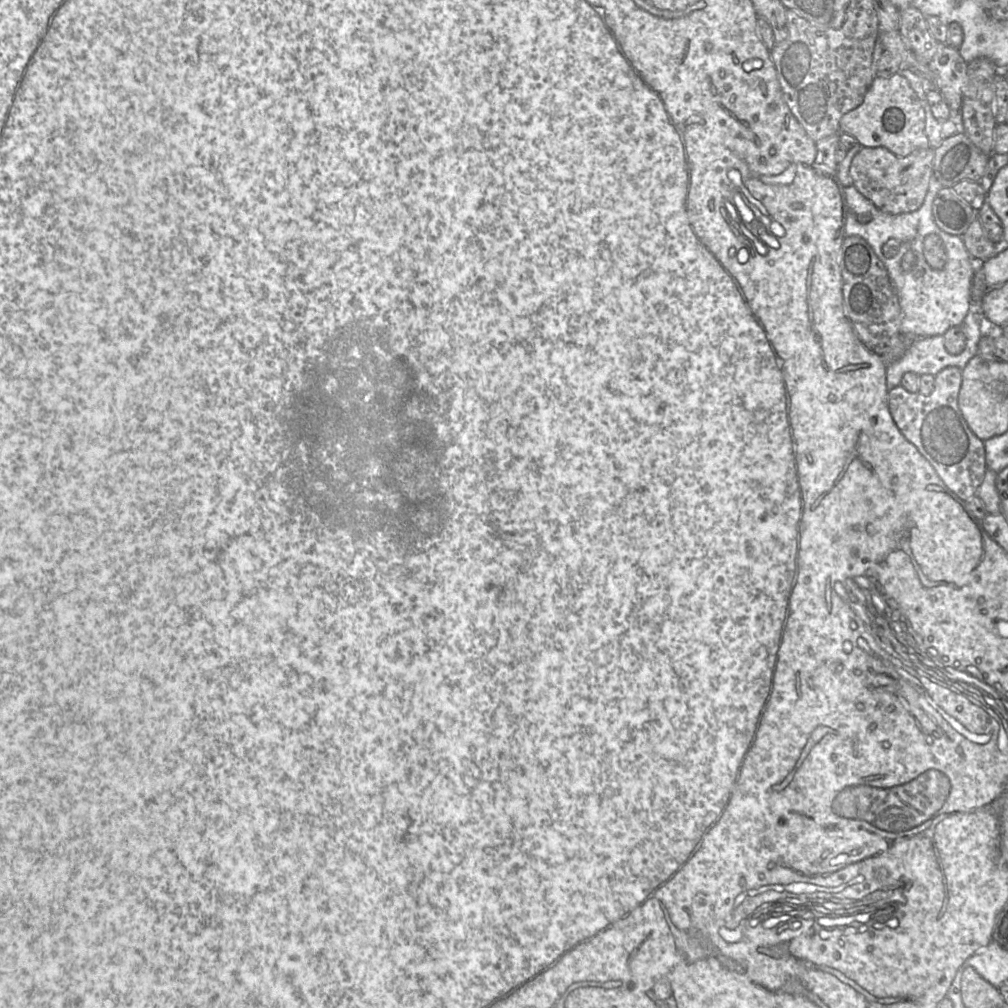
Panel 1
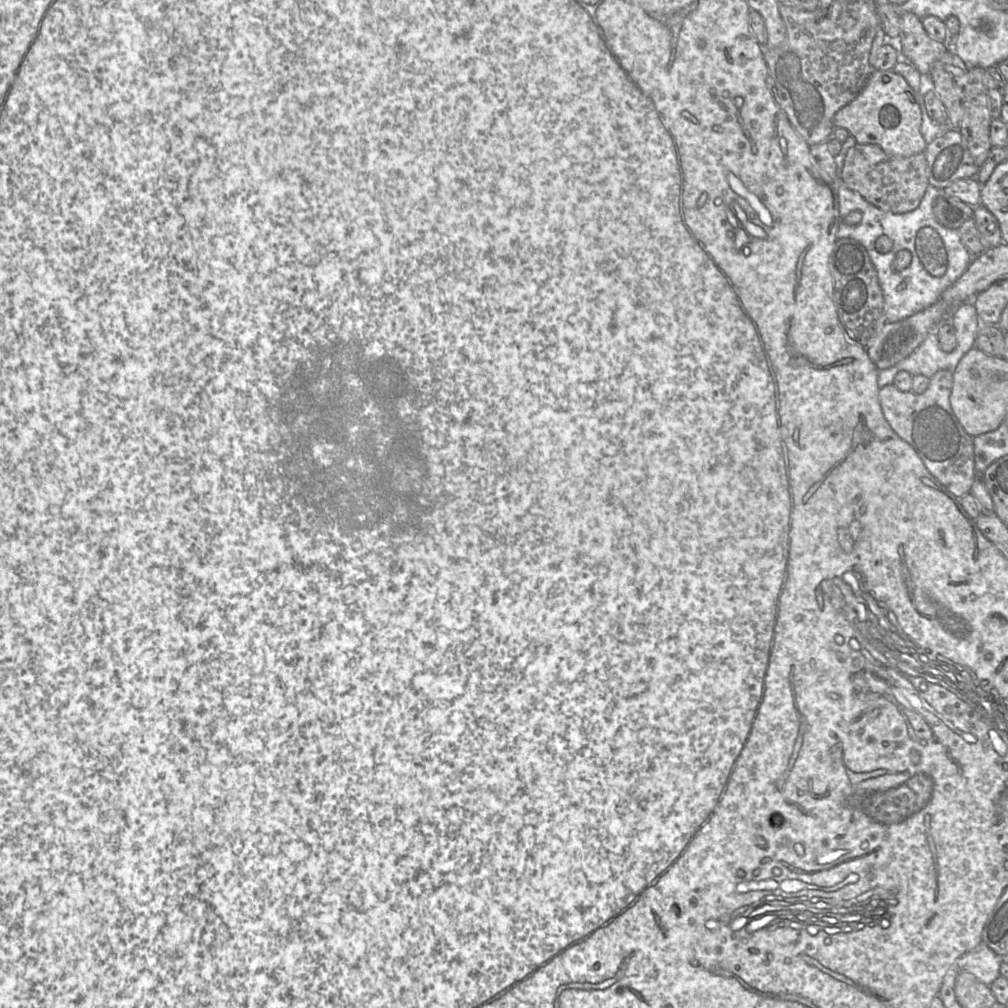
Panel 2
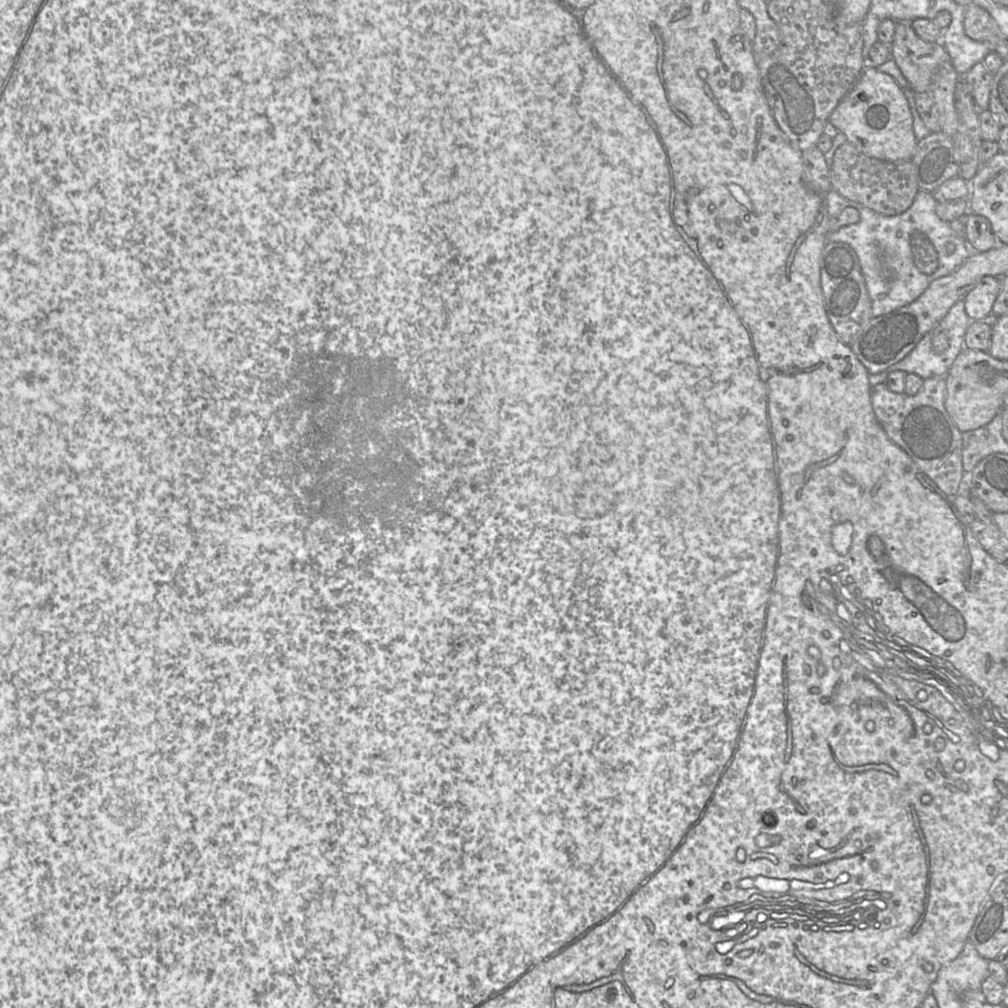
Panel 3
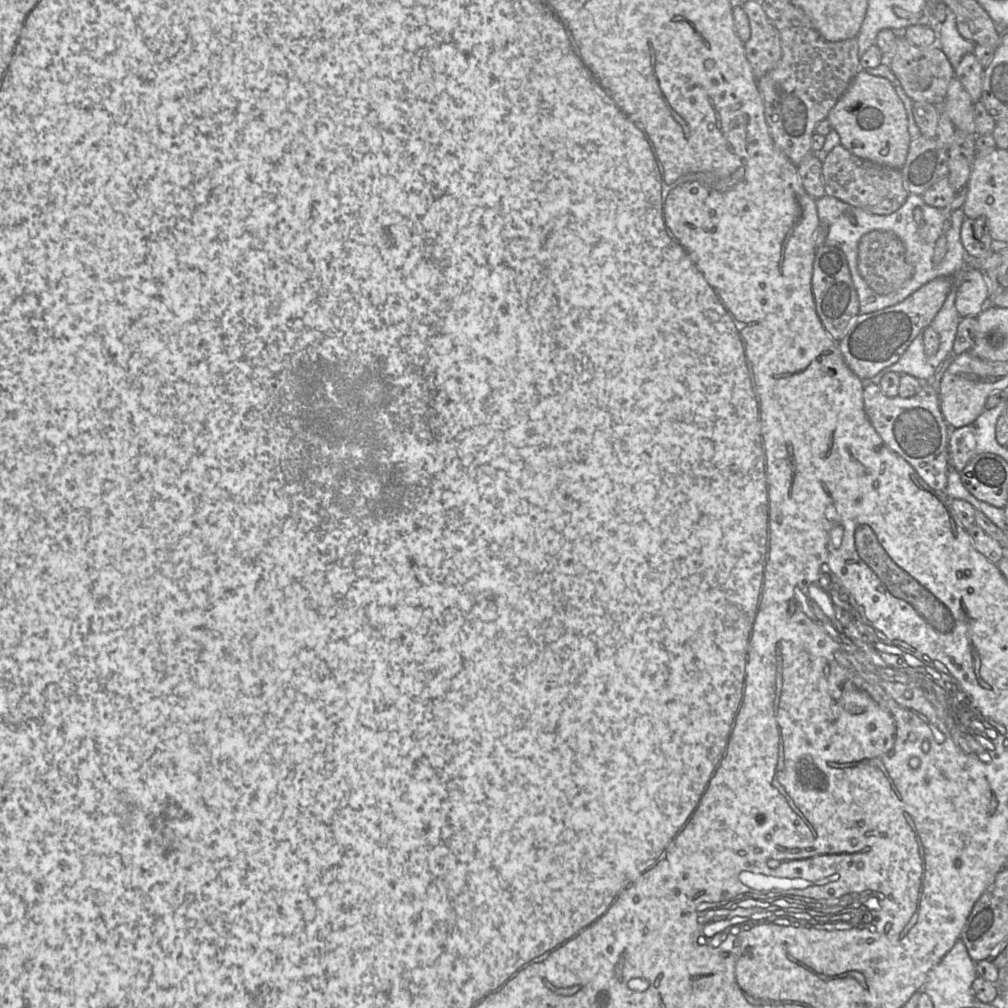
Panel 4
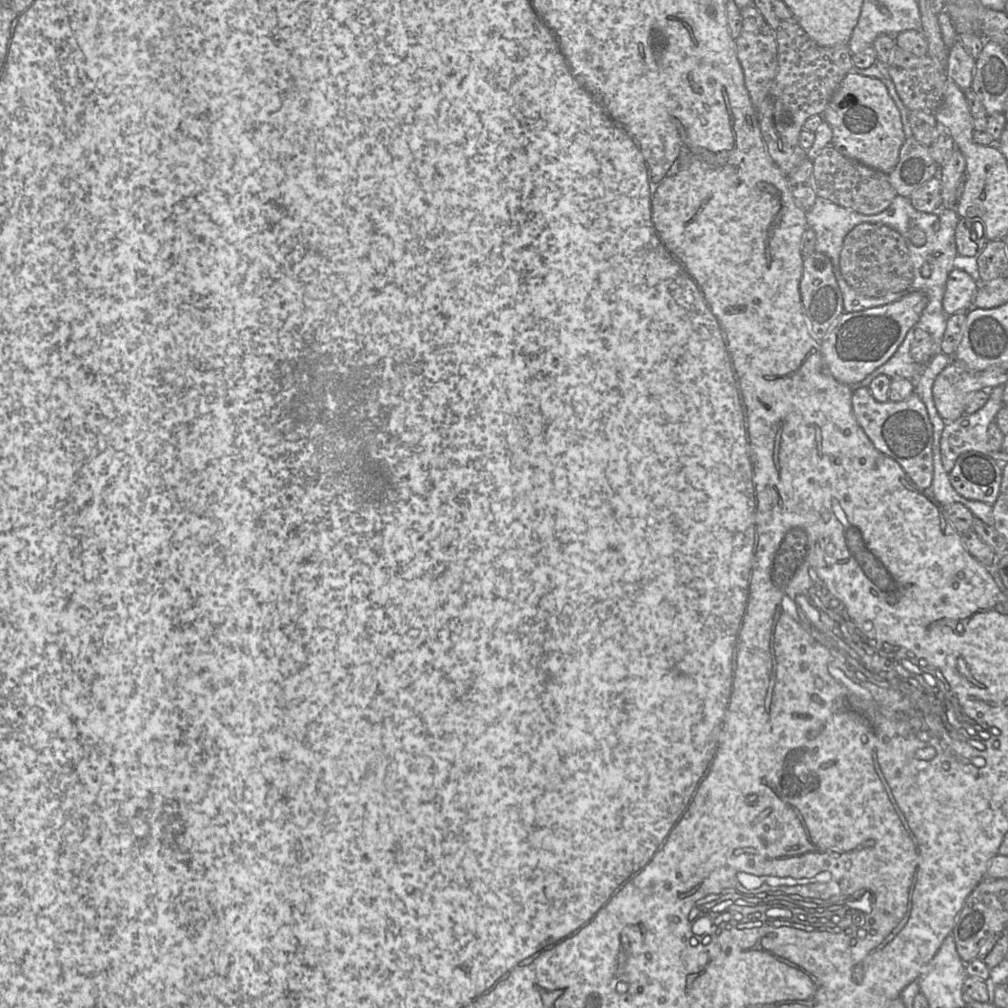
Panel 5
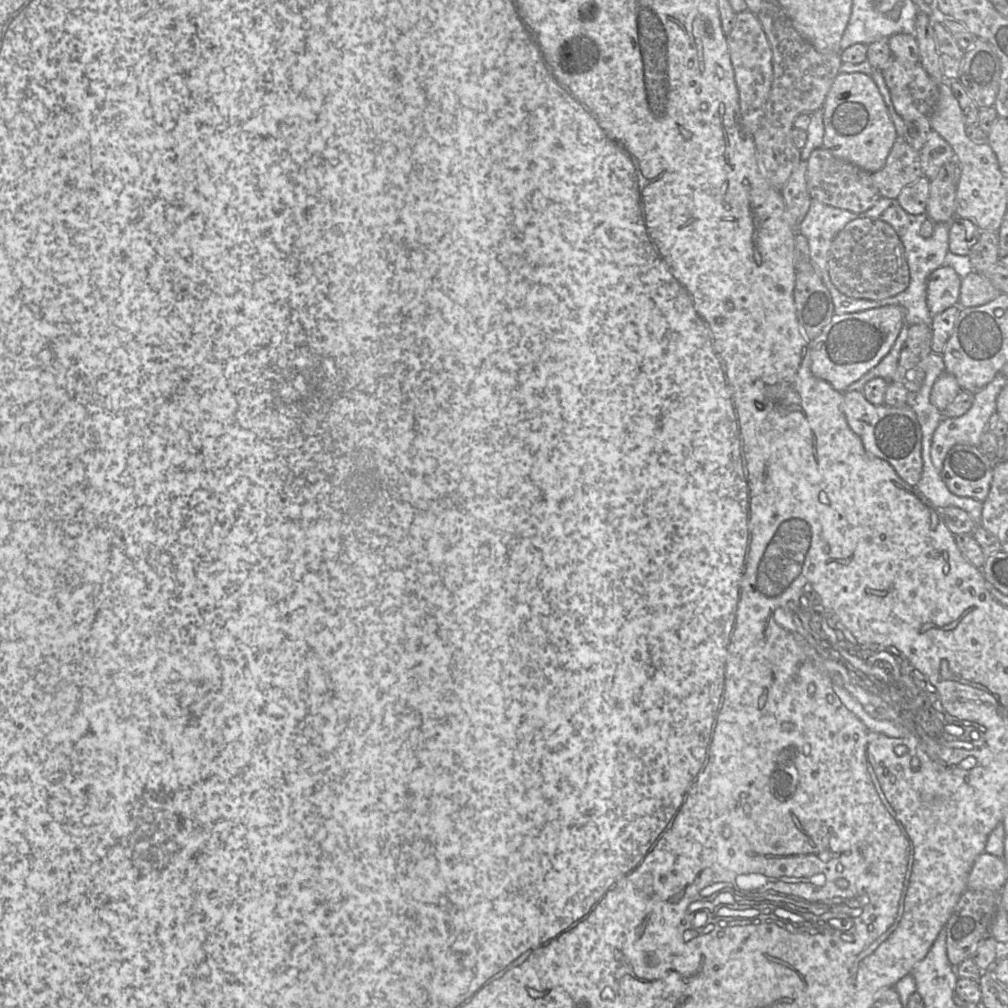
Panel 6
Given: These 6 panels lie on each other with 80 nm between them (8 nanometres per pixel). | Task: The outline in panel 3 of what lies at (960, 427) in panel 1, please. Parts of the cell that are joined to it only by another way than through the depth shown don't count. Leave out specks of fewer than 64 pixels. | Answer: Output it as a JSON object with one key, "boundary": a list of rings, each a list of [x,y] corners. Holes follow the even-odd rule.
{"boundary":[[[946,377],[924,380],[916,395],[895,393],[885,383],[872,387],[871,403],[876,418],[888,437],[901,447],[917,466],[947,495],[958,495],[964,474],[962,432],[945,409]]]}

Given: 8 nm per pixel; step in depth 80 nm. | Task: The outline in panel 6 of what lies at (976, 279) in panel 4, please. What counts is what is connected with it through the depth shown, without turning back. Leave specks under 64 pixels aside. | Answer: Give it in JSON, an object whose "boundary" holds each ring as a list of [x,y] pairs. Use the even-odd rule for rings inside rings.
{"boundary":[[[948,265],[937,268],[929,275],[926,302],[932,315],[957,306],[961,279],[953,267]]]}

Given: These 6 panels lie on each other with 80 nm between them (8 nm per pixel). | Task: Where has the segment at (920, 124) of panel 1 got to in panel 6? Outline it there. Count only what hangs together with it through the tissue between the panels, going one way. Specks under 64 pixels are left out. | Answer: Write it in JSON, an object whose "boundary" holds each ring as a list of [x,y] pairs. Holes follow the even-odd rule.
{"boundary":[[[839,73],[823,105],[824,137],[821,148],[870,173],[884,167],[897,138],[886,103],[870,75]]]}

